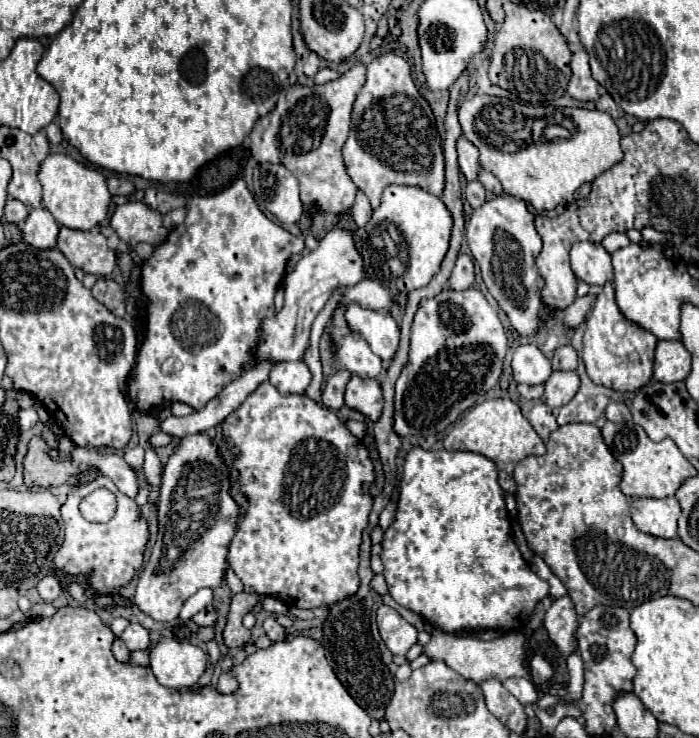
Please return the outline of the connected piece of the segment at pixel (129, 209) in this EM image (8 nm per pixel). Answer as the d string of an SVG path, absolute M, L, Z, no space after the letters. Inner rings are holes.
M143 201L119 205L109 225L119 239L131 247L137 243L163 243L167 239L163 217L157 211L151 211Z

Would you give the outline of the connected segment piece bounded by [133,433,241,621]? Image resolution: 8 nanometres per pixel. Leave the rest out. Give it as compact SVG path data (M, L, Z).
M207 433L185 435L163 467L159 533L149 563L139 575L133 603L155 621L179 617L183 599L203 587L219 587L229 569L227 553L241 507L229 495L229 469Z

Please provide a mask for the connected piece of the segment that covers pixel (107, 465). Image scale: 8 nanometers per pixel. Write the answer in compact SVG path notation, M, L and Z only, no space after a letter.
M75 447L71 457L77 463L85 463L89 467L95 467L101 475L109 477L121 493L127 497L137 497L137 475L133 469L125 463L125 459L117 453L103 453L89 447Z

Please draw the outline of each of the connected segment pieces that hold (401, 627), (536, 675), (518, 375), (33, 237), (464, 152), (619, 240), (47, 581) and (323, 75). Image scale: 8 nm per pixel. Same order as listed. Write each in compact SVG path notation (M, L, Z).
M381 605L377 611L377 627L393 655L405 655L417 643L417 629L387 605Z
M533 655L529 667L531 667L531 679L533 679L535 685L547 683L553 677L553 669L551 669L549 661L545 657L541 657L541 655Z
M531 343L519 345L513 353L513 377L517 383L527 383L527 385L543 385L553 369L551 361Z
M31 209L29 217L23 223L23 241L35 249L53 249L57 245L59 223L45 209Z
M461 137L459 143L457 143L457 153L459 153L459 165L461 165L465 179L475 181L477 171L479 171L479 151L477 151L477 147L473 143L469 143L465 137Z
M611 233L611 235L607 235L605 239L603 239L603 247L609 251L609 253L615 253L617 249L621 249L621 247L627 247L631 241L627 239L627 235L623 235L623 233Z
M55 575L43 577L43 579L37 583L37 589L39 589L39 595L41 595L45 601L55 601L55 599L61 595L61 583L57 581Z
M323 67L323 69L319 69L319 71L317 71L317 75L315 75L315 83L317 83L317 85L321 85L321 83L333 81L333 79L337 79L337 77L341 77L341 73L339 73L339 71L329 69L329 67Z

